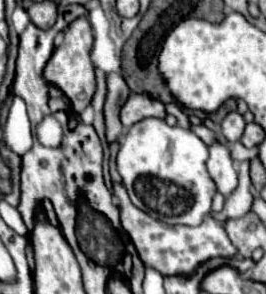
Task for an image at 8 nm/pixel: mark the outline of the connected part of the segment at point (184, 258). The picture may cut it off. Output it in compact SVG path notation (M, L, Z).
M113 185L115 195L119 197L119 209L121 209L121 225L131 237L141 261L145 267L151 267L159 271L163 277L171 275L193 275L195 269L213 257L233 257L237 251L231 245L223 225L207 215L201 225L189 227L189 225L165 225L157 219L151 219L147 213L137 209L123 185Z

